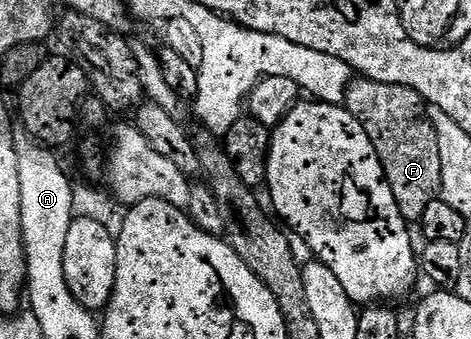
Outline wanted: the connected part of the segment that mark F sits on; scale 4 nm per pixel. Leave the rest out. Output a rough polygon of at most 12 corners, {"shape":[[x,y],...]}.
{"shape":[[354,78],[367,130],[406,221],[438,199],[443,143],[427,101]]}

